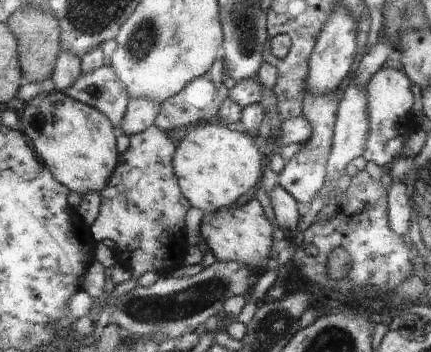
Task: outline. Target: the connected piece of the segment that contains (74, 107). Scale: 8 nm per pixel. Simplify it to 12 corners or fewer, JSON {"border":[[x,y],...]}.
{"border":[[52,91],[21,129],[58,182],[100,193],[119,167],[114,125]]}

